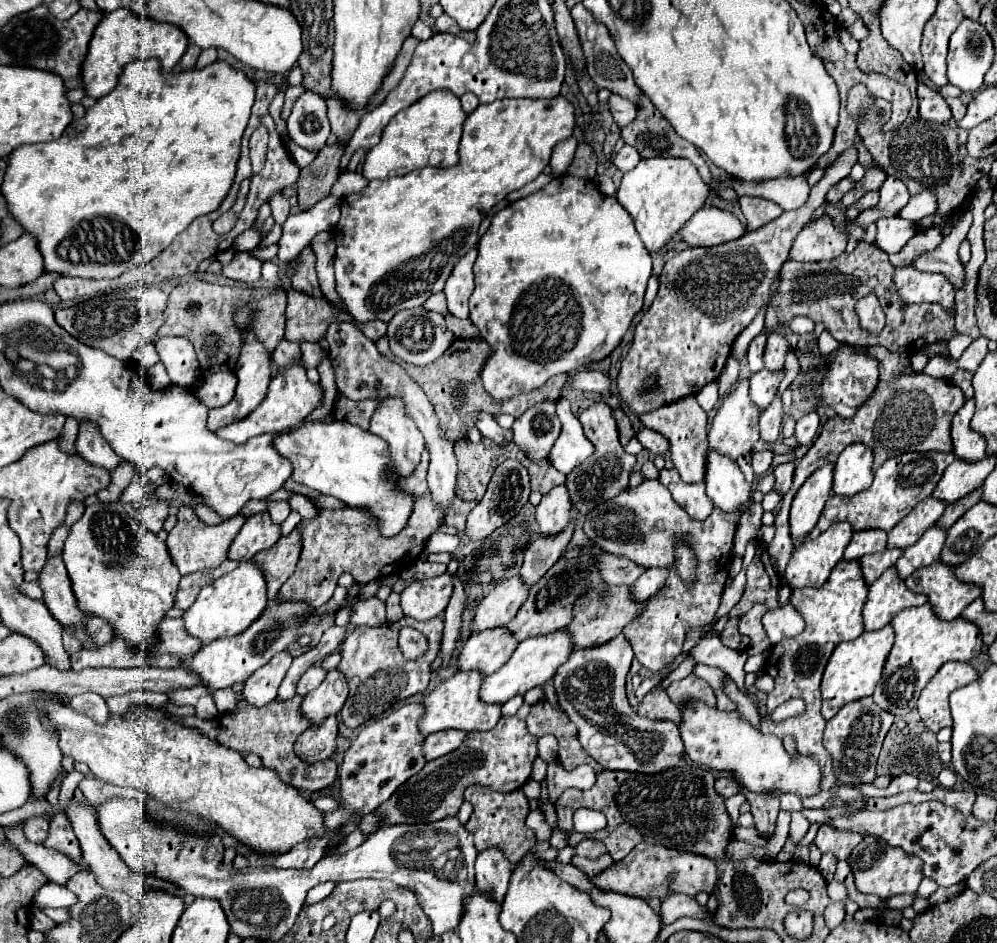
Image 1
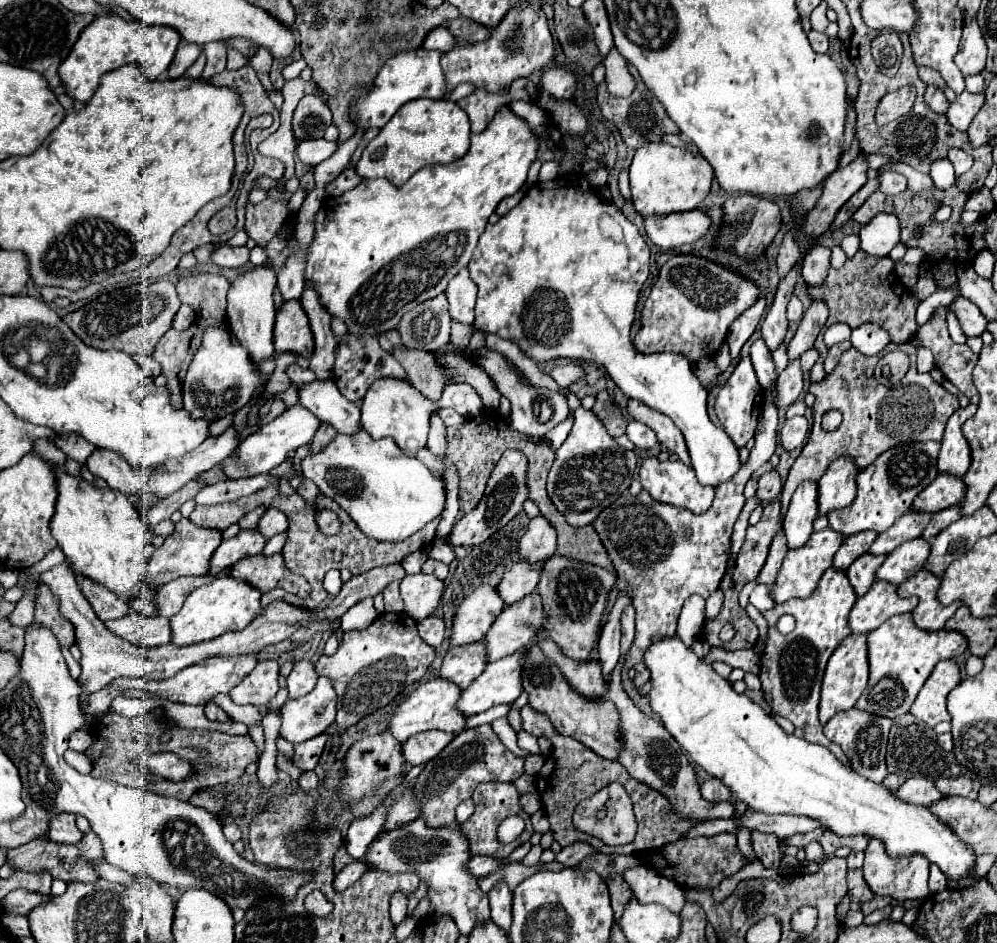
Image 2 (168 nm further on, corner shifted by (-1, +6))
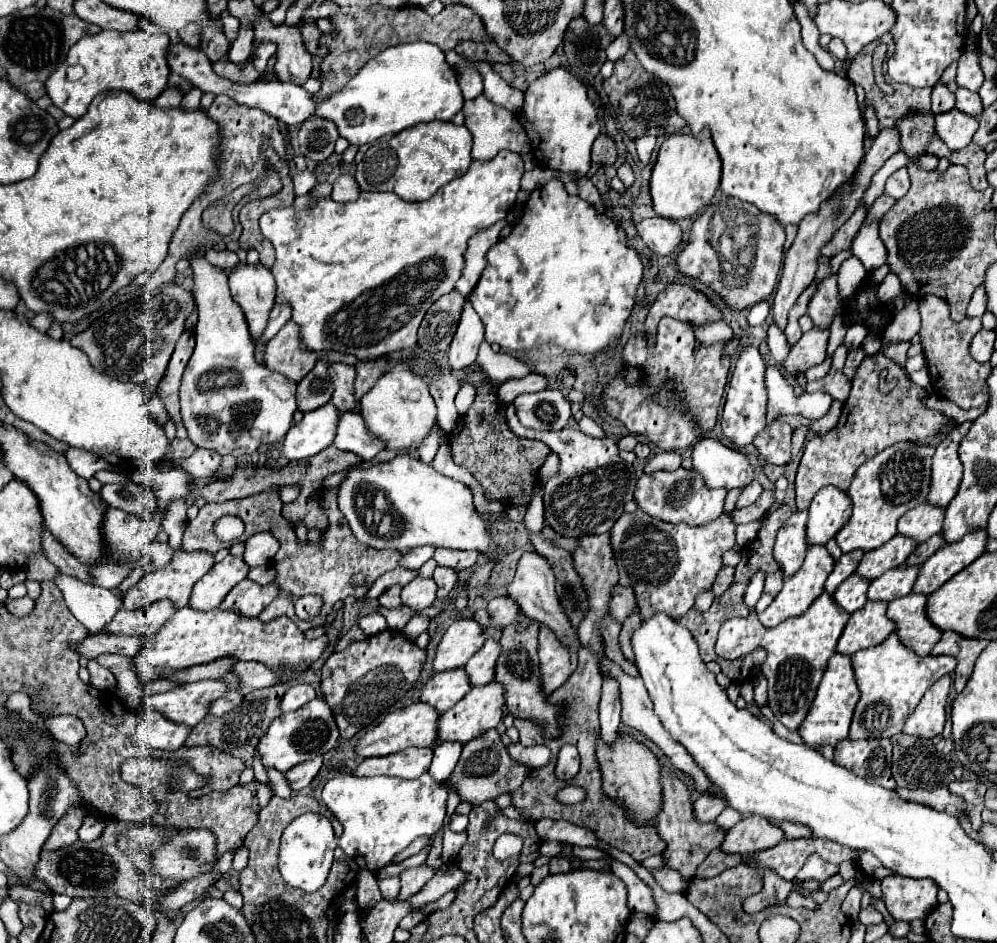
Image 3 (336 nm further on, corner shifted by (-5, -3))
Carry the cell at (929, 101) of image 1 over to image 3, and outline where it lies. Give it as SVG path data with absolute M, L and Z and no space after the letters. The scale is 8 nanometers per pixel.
M935 84L933 86L933 94L931 94L931 104L933 104L933 114L941 114L947 112L955 106L955 96L947 90L947 86L943 84Z

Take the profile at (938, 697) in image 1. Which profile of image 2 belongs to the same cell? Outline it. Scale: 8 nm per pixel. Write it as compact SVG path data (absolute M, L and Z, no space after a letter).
M953 659L941 661L921 687L915 703L911 705L911 715L925 721L929 727L935 727L939 721L951 721L945 701L949 691L957 687L959 681L959 665Z

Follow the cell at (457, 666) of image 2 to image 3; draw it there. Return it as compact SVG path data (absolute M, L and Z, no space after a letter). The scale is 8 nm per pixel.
M455 668L447 672L437 672L425 684L421 692L421 700L435 706L439 712L445 712L451 706L455 706L455 702L459 702L469 690L471 690L471 682L465 668Z

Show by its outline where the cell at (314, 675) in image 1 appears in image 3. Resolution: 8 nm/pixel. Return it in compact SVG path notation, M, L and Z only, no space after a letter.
M297 682L297 684L293 684L287 692L285 692L285 696L283 696L283 700L281 700L281 710L283 712L293 712L293 710L297 710L297 708L301 708L303 704L307 704L309 700L313 700L317 694L315 694L315 688L311 686L311 684L301 684L301 682Z

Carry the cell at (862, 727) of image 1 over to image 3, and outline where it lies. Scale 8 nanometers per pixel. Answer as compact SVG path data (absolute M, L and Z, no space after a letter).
M845 738L835 746L835 762L843 768L849 768L857 776L881 784L883 788L895 790L895 780L889 772L891 760L891 740L889 738L869 738L869 740L851 740Z

